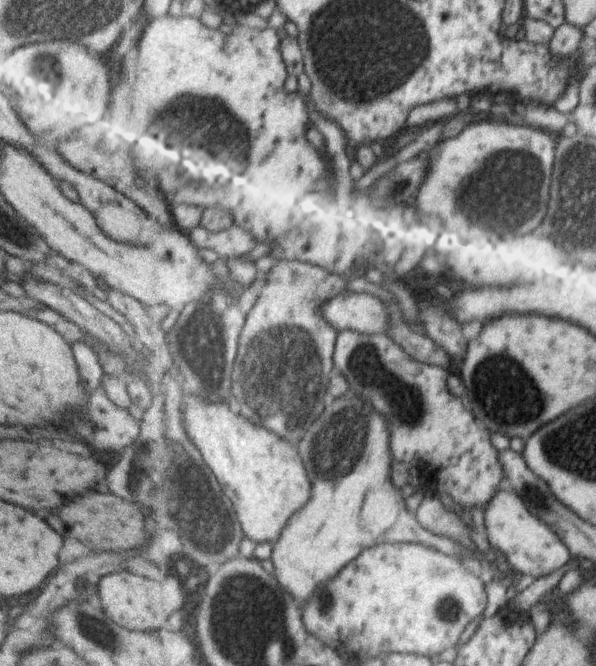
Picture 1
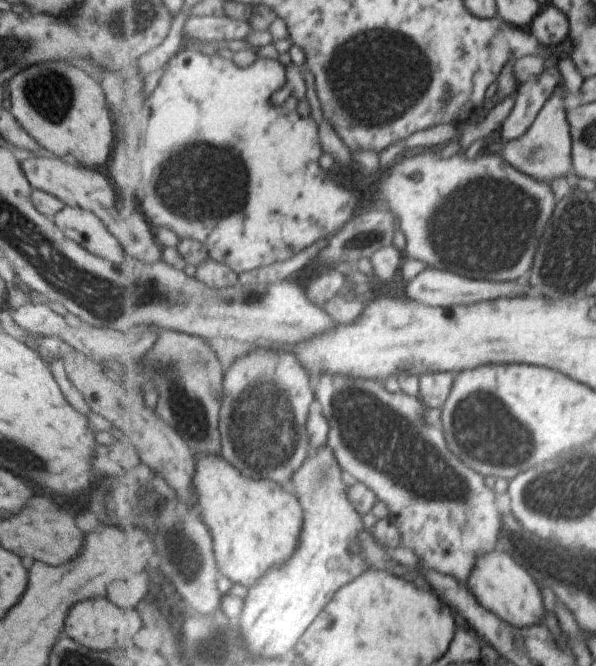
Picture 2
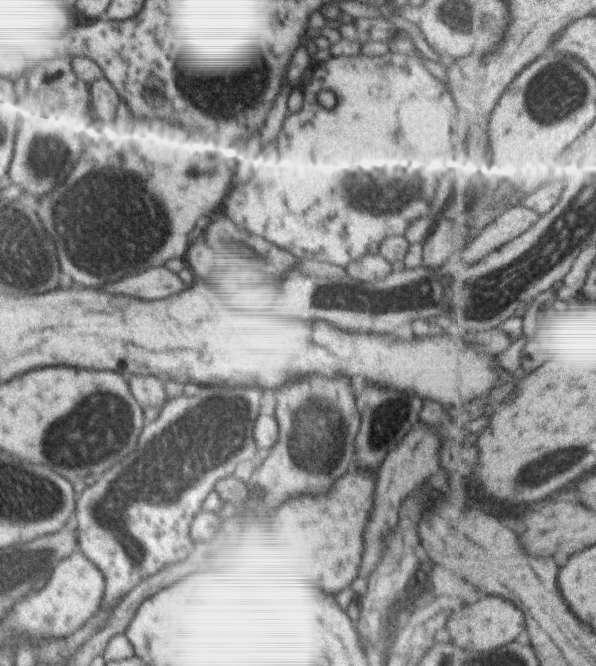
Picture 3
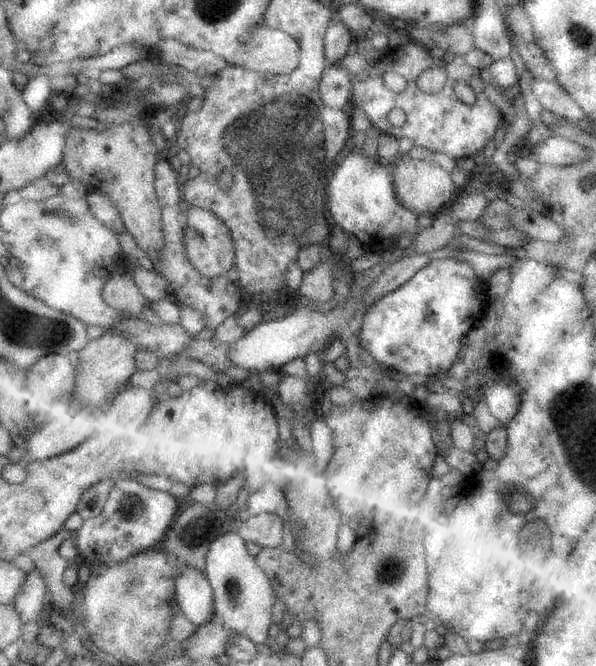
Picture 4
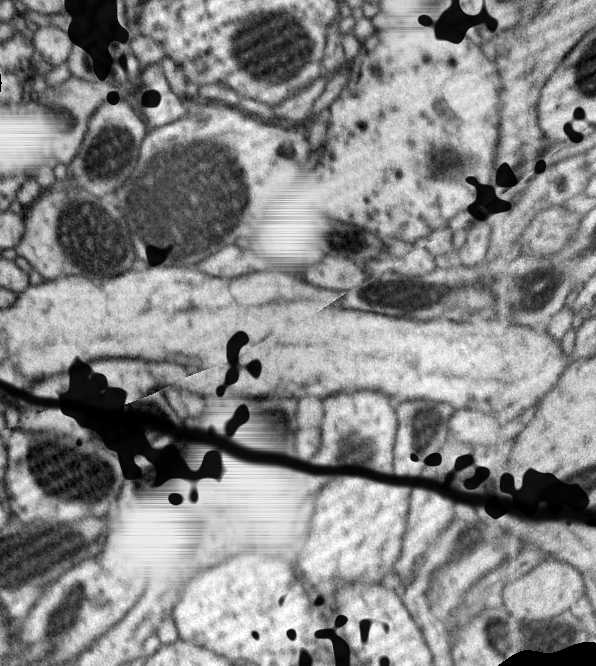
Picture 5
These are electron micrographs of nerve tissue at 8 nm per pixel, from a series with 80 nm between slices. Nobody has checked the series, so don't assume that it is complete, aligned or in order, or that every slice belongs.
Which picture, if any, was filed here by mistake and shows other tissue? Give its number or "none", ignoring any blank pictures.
4

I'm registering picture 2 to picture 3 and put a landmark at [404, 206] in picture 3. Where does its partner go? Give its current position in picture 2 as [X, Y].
[182, 207]

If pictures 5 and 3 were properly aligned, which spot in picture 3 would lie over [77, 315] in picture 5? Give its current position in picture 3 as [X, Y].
[5, 329]

